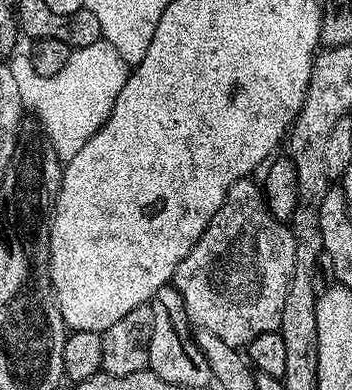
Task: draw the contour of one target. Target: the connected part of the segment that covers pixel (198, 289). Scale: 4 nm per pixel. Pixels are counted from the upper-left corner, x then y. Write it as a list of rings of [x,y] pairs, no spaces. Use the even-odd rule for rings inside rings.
[[[246,177],[231,185],[221,208],[213,220],[209,220],[189,256],[179,262],[173,279],[190,321],[236,348],[245,348],[257,336],[278,331],[281,308],[285,308],[285,292],[289,292],[295,263],[295,241],[290,225],[275,219],[273,212],[269,212],[262,189],[251,181],[250,177]]]

